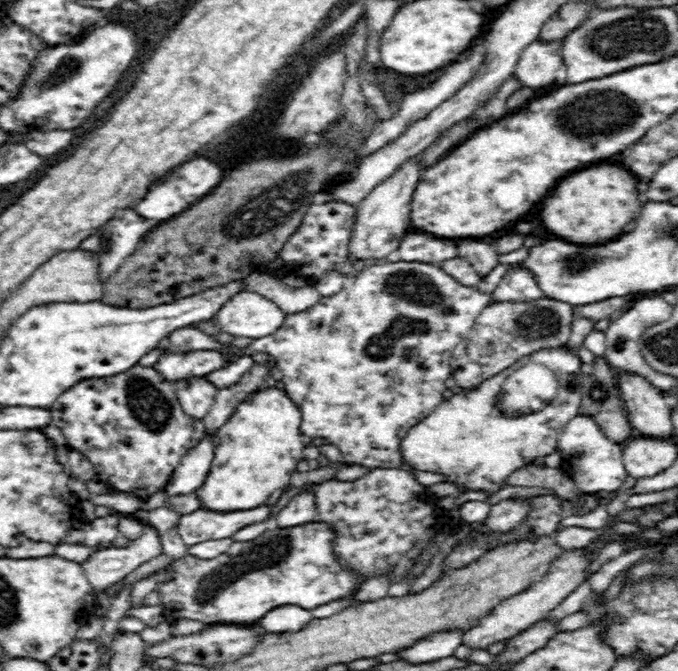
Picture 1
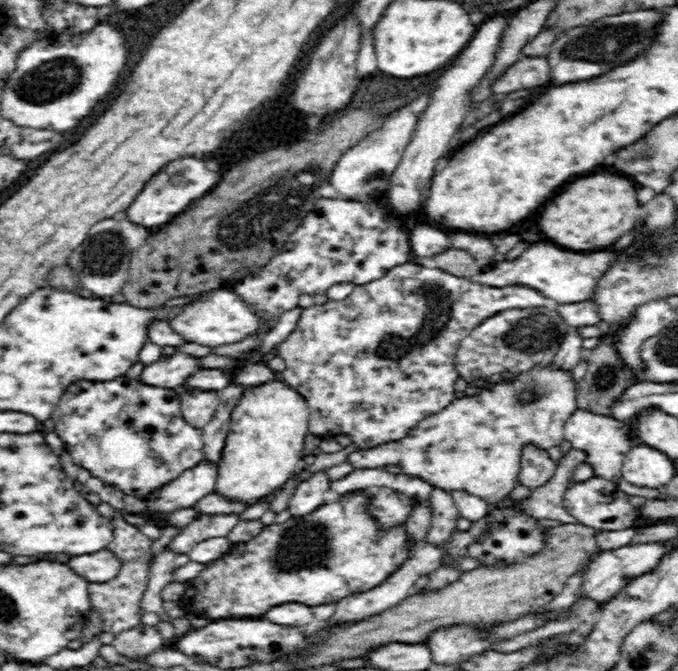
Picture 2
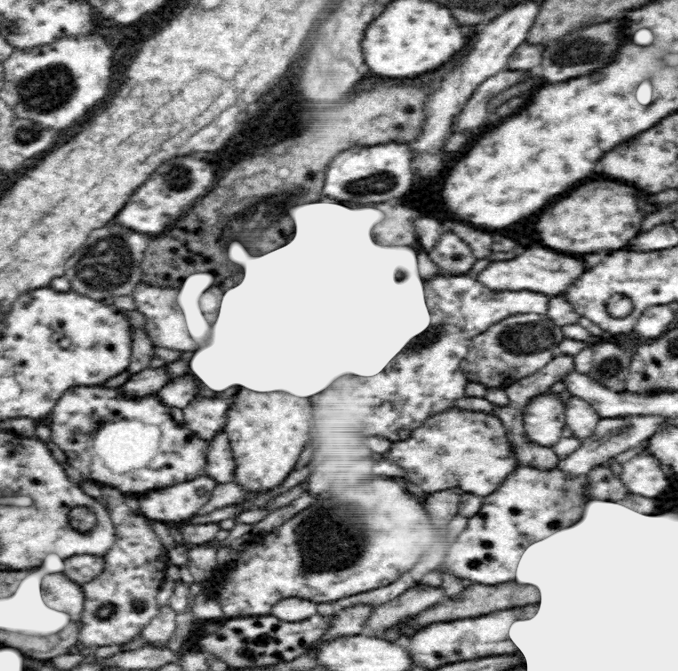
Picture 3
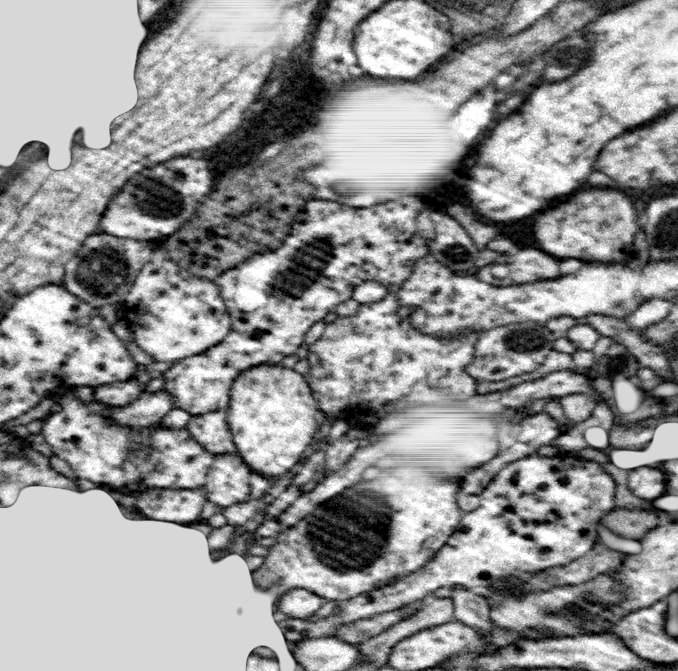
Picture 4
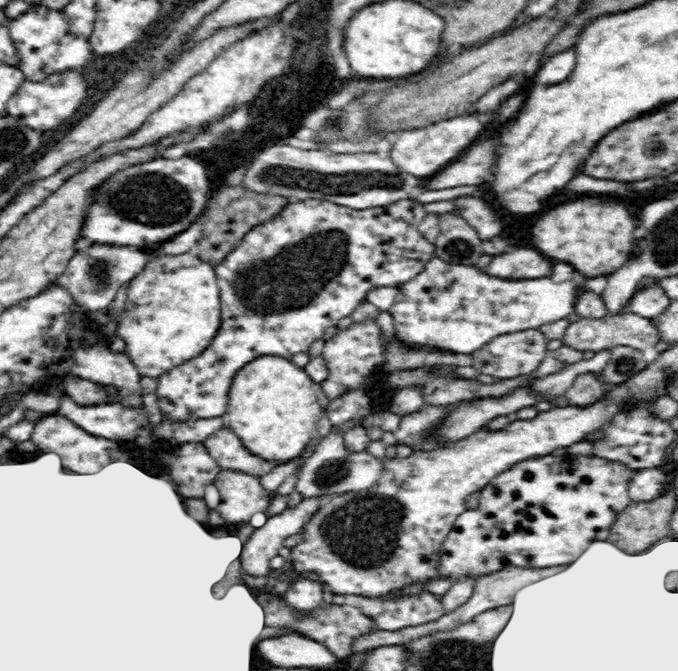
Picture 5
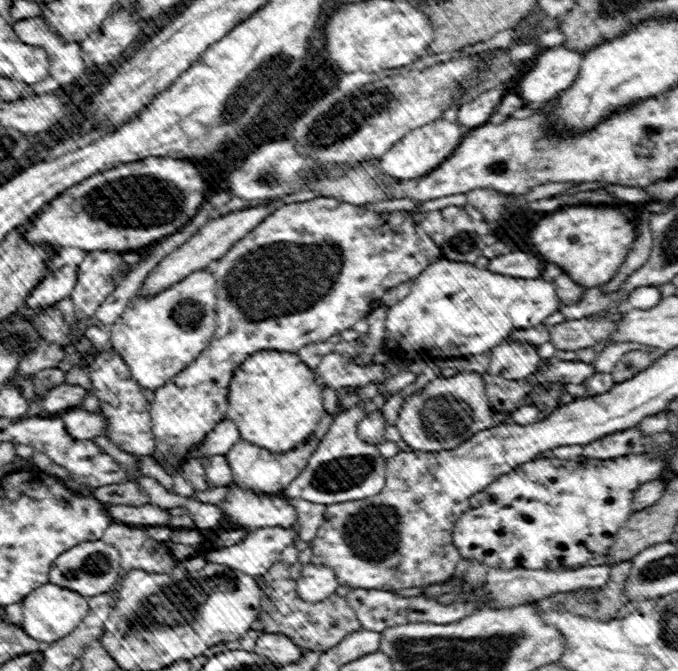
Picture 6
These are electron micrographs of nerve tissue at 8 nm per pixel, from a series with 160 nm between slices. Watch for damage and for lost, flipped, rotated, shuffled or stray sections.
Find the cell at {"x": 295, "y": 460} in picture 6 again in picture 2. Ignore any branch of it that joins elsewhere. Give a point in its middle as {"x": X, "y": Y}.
{"x": 197, "y": 407}

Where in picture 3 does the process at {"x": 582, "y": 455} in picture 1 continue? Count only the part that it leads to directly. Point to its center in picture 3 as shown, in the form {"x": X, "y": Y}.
{"x": 581, "y": 417}

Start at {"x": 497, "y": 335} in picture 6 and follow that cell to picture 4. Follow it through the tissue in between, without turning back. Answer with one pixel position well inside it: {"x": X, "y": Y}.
{"x": 445, "y": 304}

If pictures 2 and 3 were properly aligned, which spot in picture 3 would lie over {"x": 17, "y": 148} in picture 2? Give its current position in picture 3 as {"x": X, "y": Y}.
{"x": 17, "y": 148}

